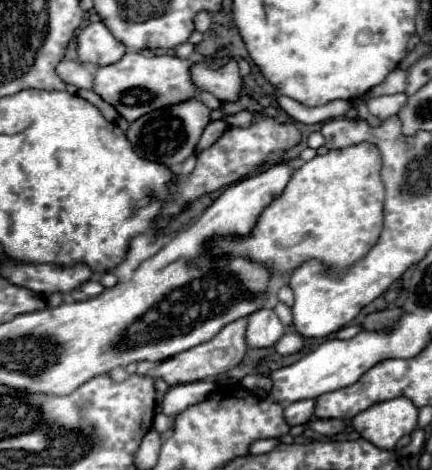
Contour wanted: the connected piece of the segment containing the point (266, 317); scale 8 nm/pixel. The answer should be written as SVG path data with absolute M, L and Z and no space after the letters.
M259 310L249 316L247 344L253 348L271 348L287 332L273 310Z

